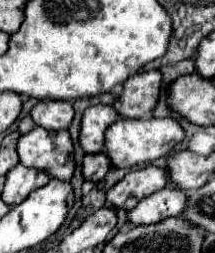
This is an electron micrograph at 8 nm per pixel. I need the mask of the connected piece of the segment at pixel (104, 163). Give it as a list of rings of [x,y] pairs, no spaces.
[[[92,153],[92,155],[84,155],[82,161],[82,175],[86,181],[92,183],[100,183],[104,179],[104,175],[110,169],[110,161],[104,153]]]

